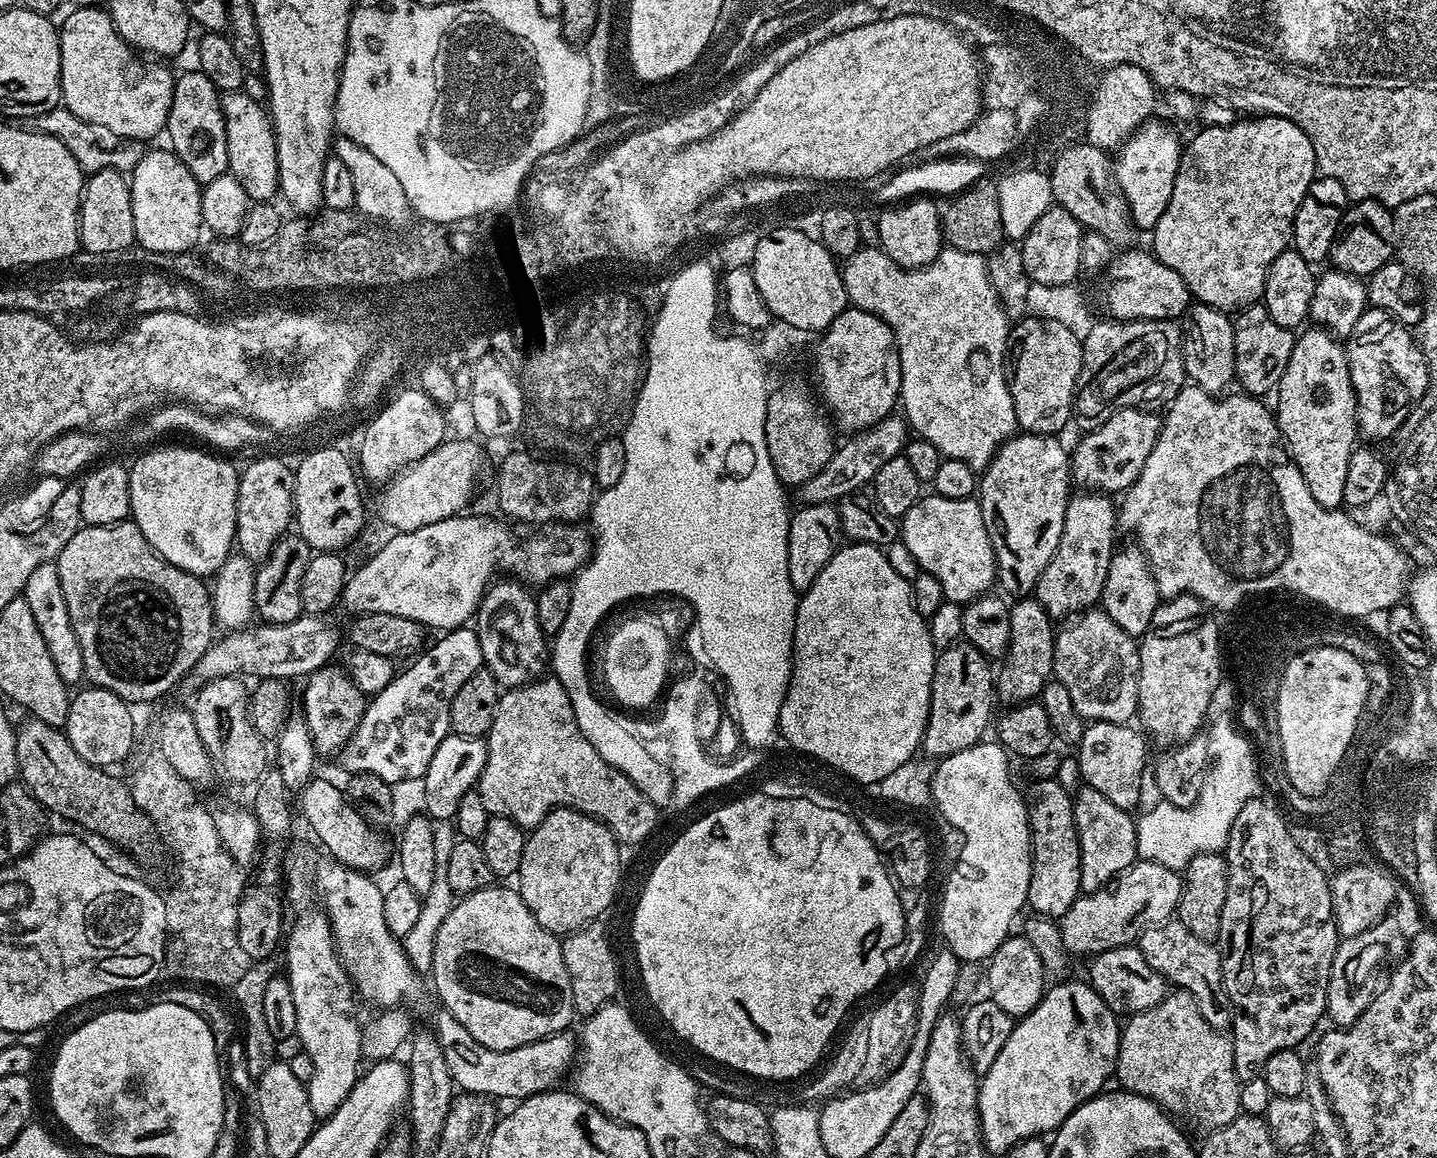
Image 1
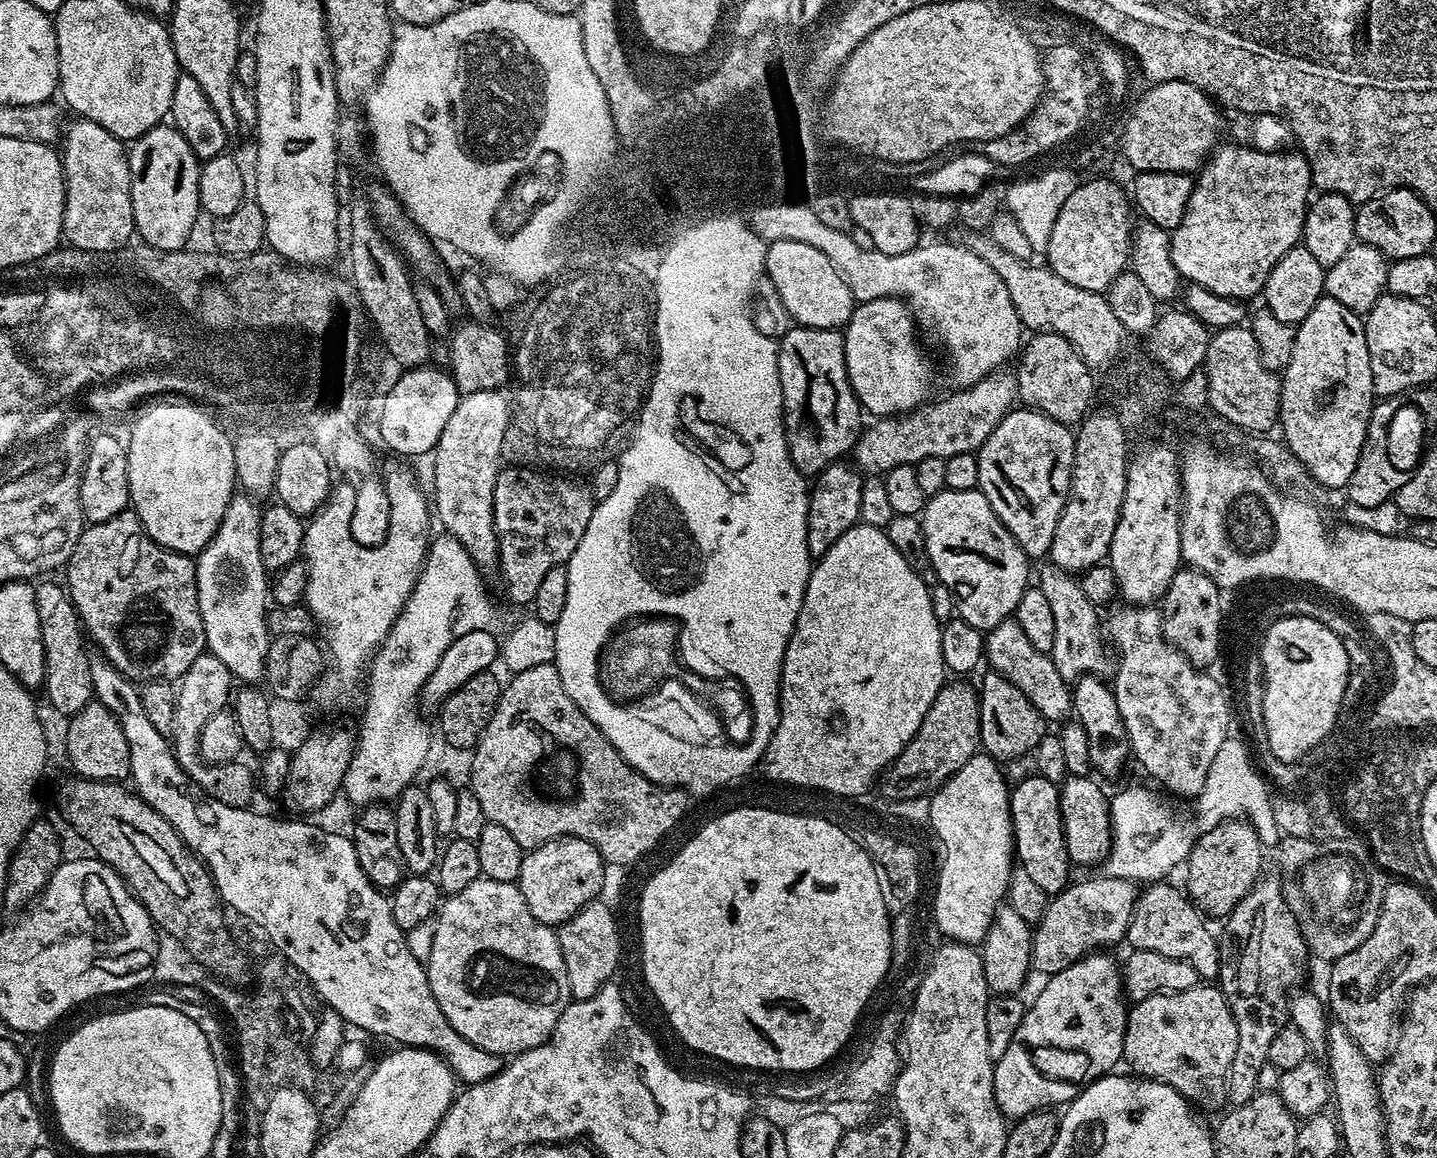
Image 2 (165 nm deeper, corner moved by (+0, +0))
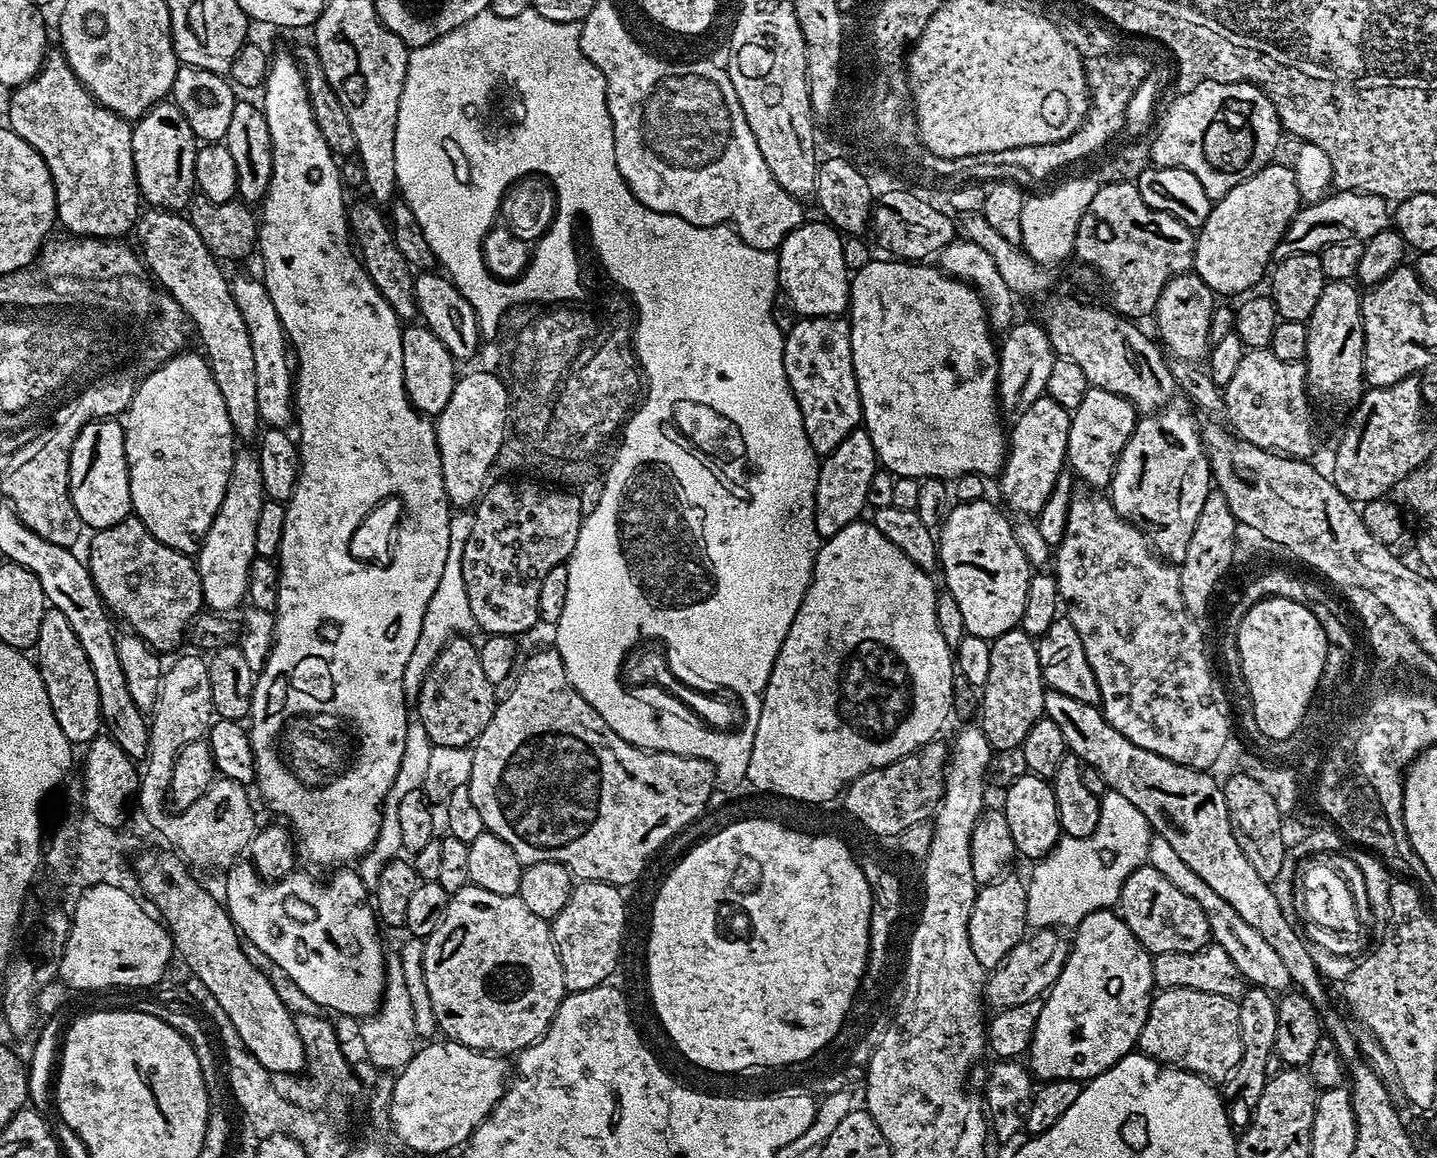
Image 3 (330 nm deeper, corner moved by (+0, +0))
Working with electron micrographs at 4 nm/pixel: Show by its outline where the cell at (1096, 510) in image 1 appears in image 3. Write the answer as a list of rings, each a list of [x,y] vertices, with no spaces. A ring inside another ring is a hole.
[[[1089,387],[1086,398],[1082,398],[1082,406],[1074,409],[1071,418],[1067,467],[1073,468],[1077,478],[1085,480],[1089,489],[1107,489],[1116,473],[1118,458],[1136,425],[1138,413],[1135,406],[1118,394],[1110,394],[1110,390]]]

